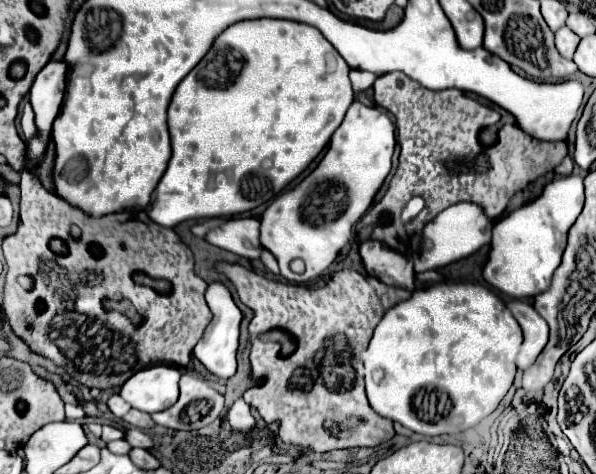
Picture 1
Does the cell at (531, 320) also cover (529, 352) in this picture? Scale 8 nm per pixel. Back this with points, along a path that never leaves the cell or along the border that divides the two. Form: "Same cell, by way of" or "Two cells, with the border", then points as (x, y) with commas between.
Same cell, by way of (531, 336)

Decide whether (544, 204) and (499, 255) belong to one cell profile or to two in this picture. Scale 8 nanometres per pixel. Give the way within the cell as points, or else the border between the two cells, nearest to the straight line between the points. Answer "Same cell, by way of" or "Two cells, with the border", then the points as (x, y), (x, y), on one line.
Same cell, by way of (518, 229)

